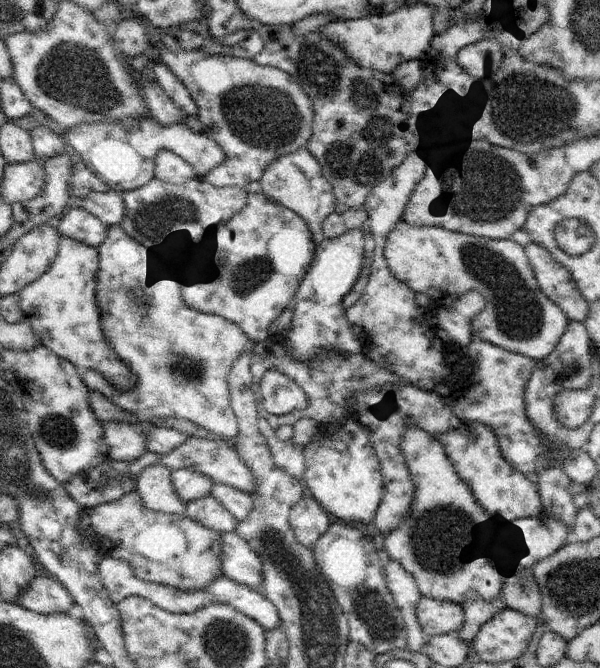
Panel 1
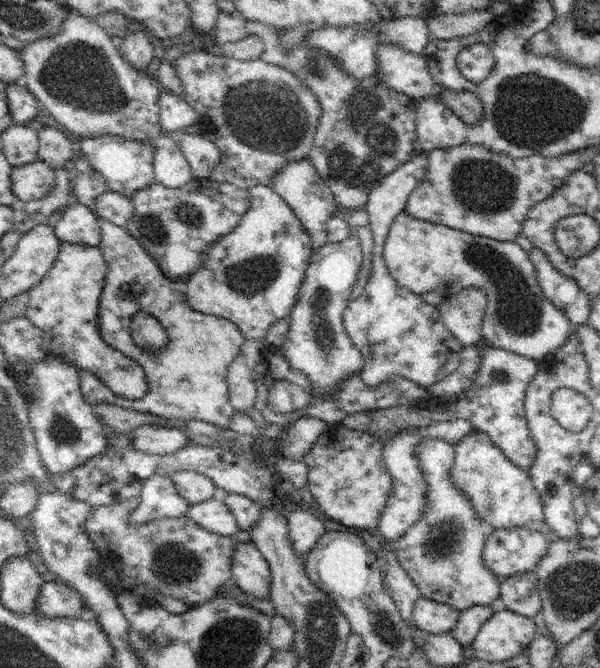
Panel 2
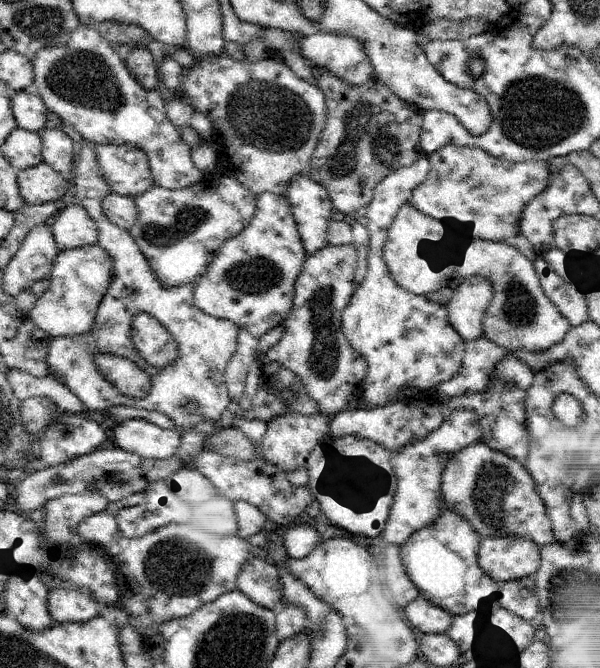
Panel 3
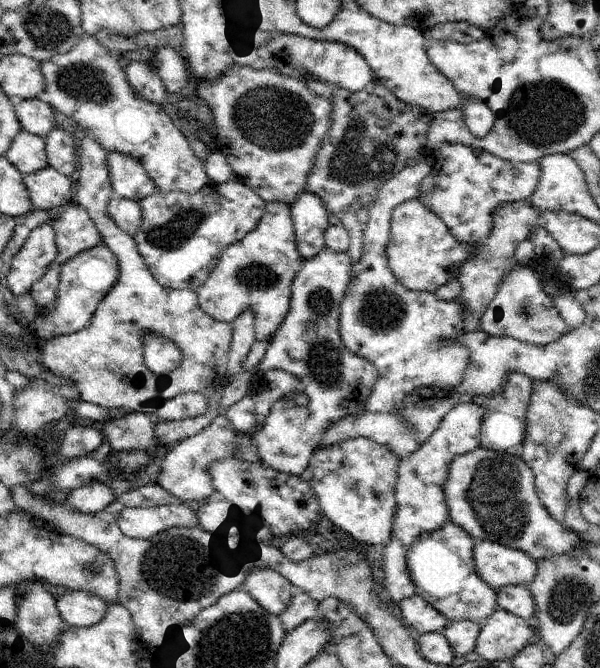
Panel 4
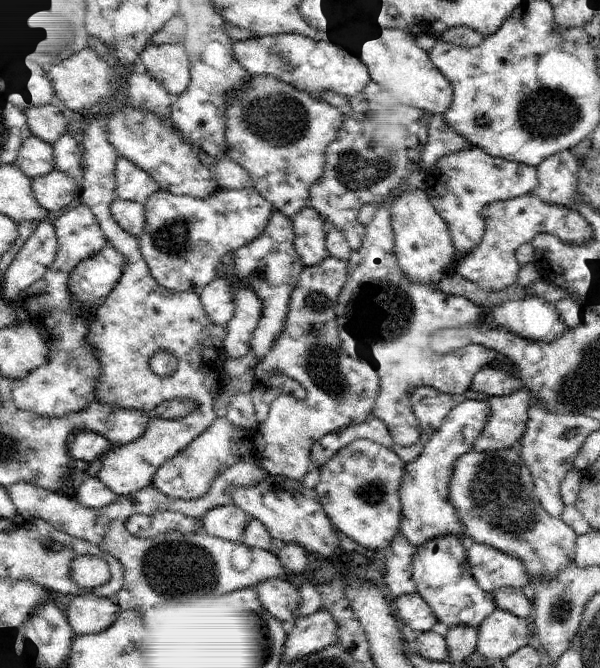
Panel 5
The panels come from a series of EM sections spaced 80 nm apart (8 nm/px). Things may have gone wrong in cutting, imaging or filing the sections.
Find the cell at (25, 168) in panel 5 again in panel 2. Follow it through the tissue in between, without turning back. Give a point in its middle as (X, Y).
(20, 145)

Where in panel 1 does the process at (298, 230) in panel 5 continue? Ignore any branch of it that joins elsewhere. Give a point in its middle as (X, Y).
(296, 181)

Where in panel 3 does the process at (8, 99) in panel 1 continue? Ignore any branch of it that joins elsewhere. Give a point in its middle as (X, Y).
(29, 110)

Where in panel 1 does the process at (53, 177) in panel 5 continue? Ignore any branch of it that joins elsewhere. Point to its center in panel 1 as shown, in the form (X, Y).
(23, 182)

